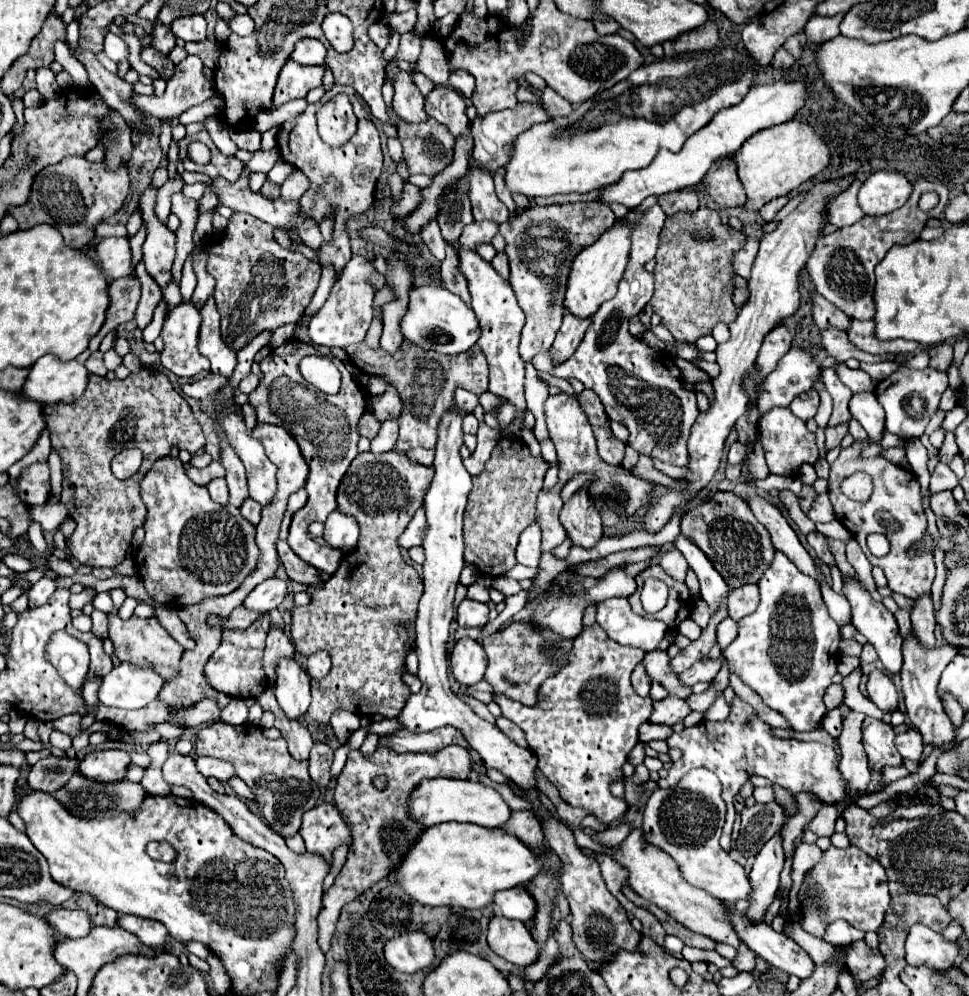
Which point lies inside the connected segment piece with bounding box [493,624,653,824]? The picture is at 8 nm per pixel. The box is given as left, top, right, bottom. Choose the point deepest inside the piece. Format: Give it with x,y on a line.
586,721

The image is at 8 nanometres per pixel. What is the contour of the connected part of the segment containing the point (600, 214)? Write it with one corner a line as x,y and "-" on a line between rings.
597,202
575,204
551,204
519,208
513,218
503,222
501,236
505,238
505,254
509,258
509,284
513,286
519,306
523,308
527,322
521,332
519,354
523,362
531,362
537,352
547,352
555,340
565,314
563,296
567,290
567,278
575,256
593,244
607,228
615,224
615,214

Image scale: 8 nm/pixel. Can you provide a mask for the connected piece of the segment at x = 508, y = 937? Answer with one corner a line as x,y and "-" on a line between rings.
505,916
491,918
487,942
495,954
521,968
533,964
539,956
539,948
527,926

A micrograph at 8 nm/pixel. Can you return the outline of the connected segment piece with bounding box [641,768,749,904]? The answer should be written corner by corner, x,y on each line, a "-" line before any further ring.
697,768
691,770
683,776
683,780
679,780
673,788
667,790
657,790
661,794
653,794
651,796
651,804
645,806
645,814
643,814
643,836
649,844
661,848
665,854
669,854
679,870
681,876
695,888
703,888
709,894
735,904
739,898
747,900
749,898
749,880
747,874
743,870
743,866
739,866
737,862
731,860
731,856
719,846
719,838
721,838
721,828
725,824
725,802
721,800
721,782
717,780
717,776
713,772
709,772
707,768

